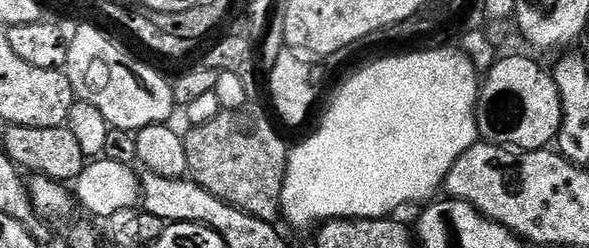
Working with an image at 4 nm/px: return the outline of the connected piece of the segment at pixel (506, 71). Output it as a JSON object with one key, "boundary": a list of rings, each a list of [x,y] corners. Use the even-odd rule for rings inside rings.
{"boundary":[[[506,55],[498,59],[490,70],[484,73],[478,86],[478,102],[474,118],[478,124],[478,135],[483,142],[509,147],[514,151],[545,149],[557,138],[562,122],[562,100],[553,76],[546,73],[533,61],[533,56]]]}

